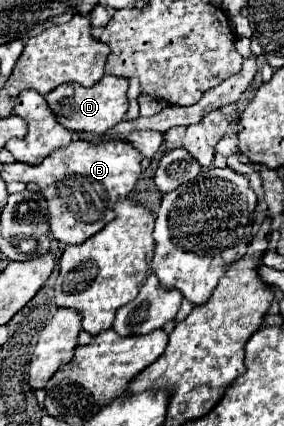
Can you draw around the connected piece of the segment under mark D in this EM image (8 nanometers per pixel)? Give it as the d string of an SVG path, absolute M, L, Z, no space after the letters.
M103 75L101 83L95 83L93 87L83 87L77 83L65 83L55 87L45 95L45 101L49 103L49 109L57 117L57 121L71 131L89 131L89 133L105 133L113 125L125 119L127 113L127 79L115 77L115 75Z

